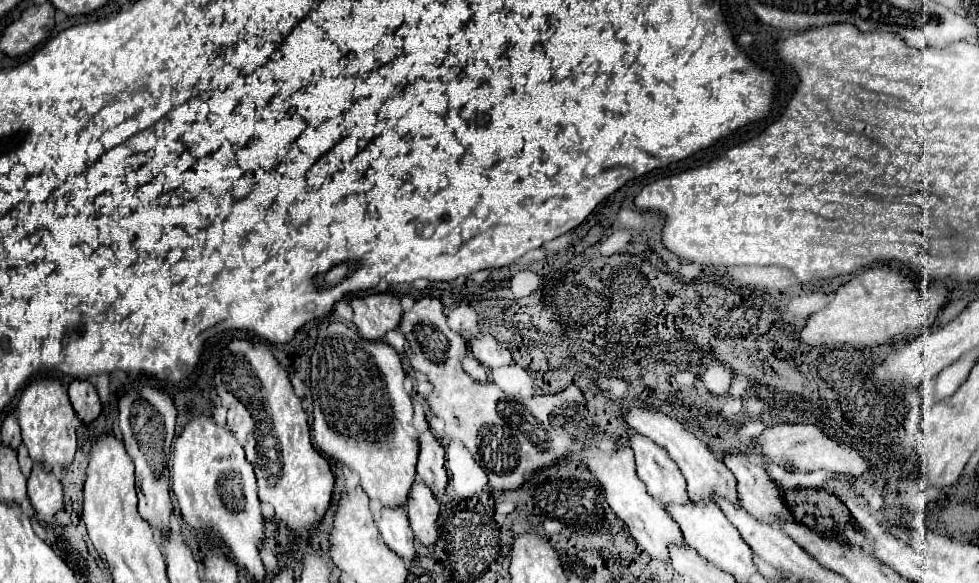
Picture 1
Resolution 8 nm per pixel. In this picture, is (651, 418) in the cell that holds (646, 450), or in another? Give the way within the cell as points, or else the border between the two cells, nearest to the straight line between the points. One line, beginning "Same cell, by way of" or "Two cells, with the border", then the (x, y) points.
Two cells, with the border (628, 427), (635, 429), (642, 435), (647, 435), (652, 441), (661, 445), (673, 460)

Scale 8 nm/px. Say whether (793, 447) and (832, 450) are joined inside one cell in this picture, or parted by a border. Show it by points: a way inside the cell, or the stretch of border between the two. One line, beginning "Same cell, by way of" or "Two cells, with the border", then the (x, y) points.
Same cell, by way of (812, 450)

